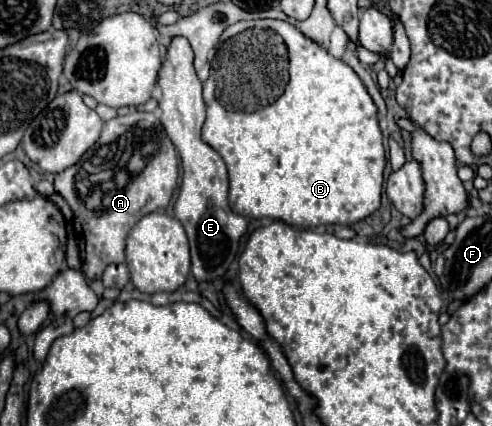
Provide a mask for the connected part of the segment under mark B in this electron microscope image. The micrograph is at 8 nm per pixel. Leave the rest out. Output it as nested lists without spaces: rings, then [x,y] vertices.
[[[258,19],[258,21],[240,21],[228,27],[218,43],[216,57],[212,59],[212,73],[204,83],[204,103],[206,103],[206,123],[202,127],[202,139],[216,149],[230,175],[230,207],[238,215],[244,217],[270,217],[282,219],[292,227],[316,227],[316,225],[352,225],[368,215],[372,215],[382,201],[382,183],[384,183],[384,167],[386,167],[386,153],[382,145],[382,131],[378,125],[378,109],[368,95],[360,77],[340,59],[332,57],[324,47],[316,41],[306,37],[288,21],[276,19]]]

